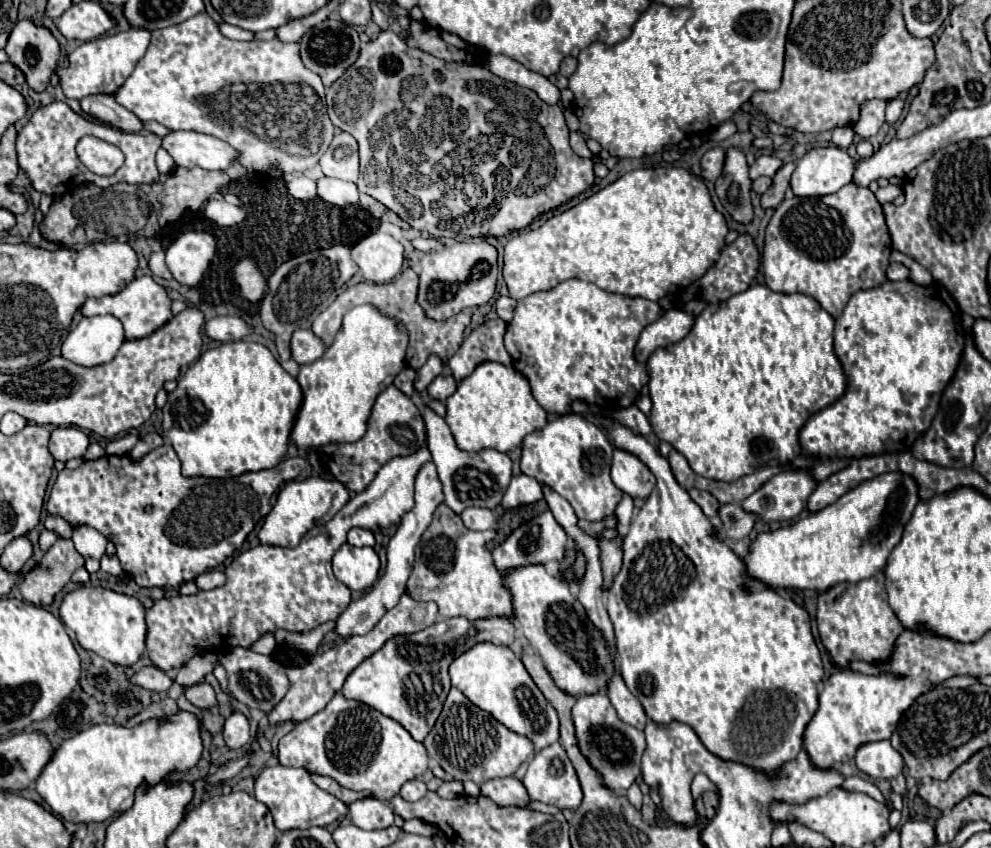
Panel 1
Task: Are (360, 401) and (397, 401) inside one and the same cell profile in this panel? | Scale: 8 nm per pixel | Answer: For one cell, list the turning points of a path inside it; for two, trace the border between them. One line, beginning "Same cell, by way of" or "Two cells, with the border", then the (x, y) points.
Two cells, with the border (311, 450), (315, 446), (351, 443), (360, 440), (365, 435), (367, 422), (377, 396), (393, 383)

